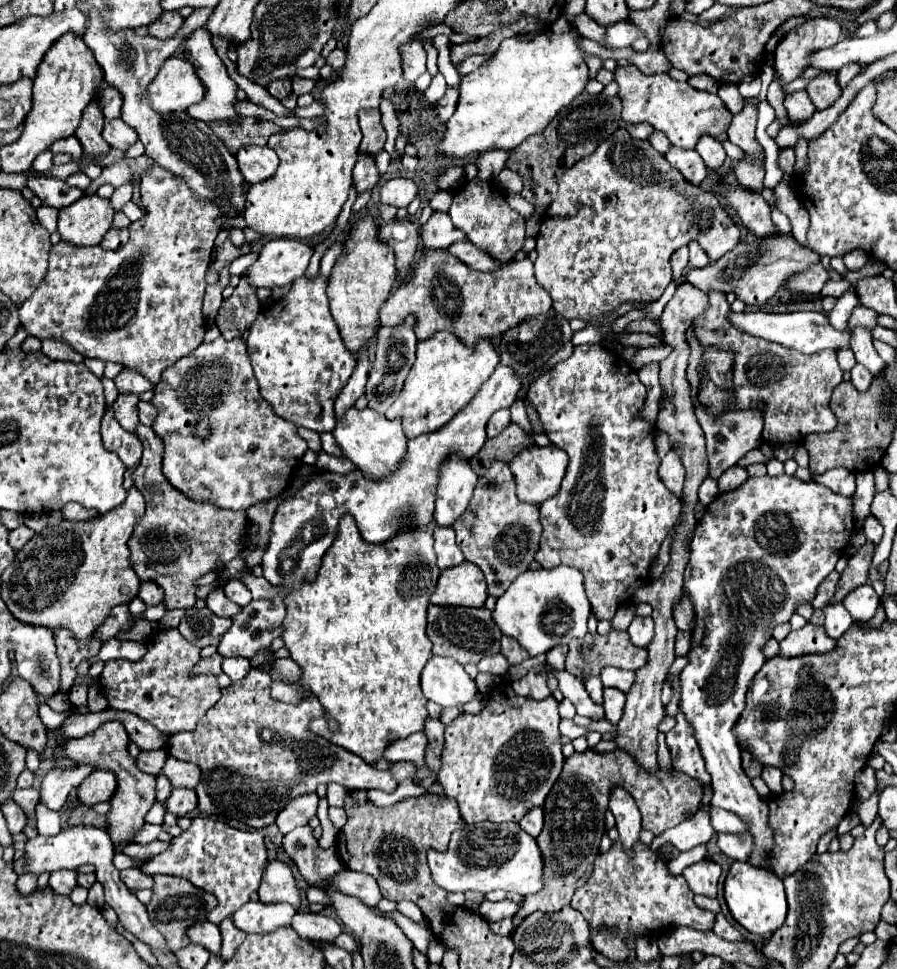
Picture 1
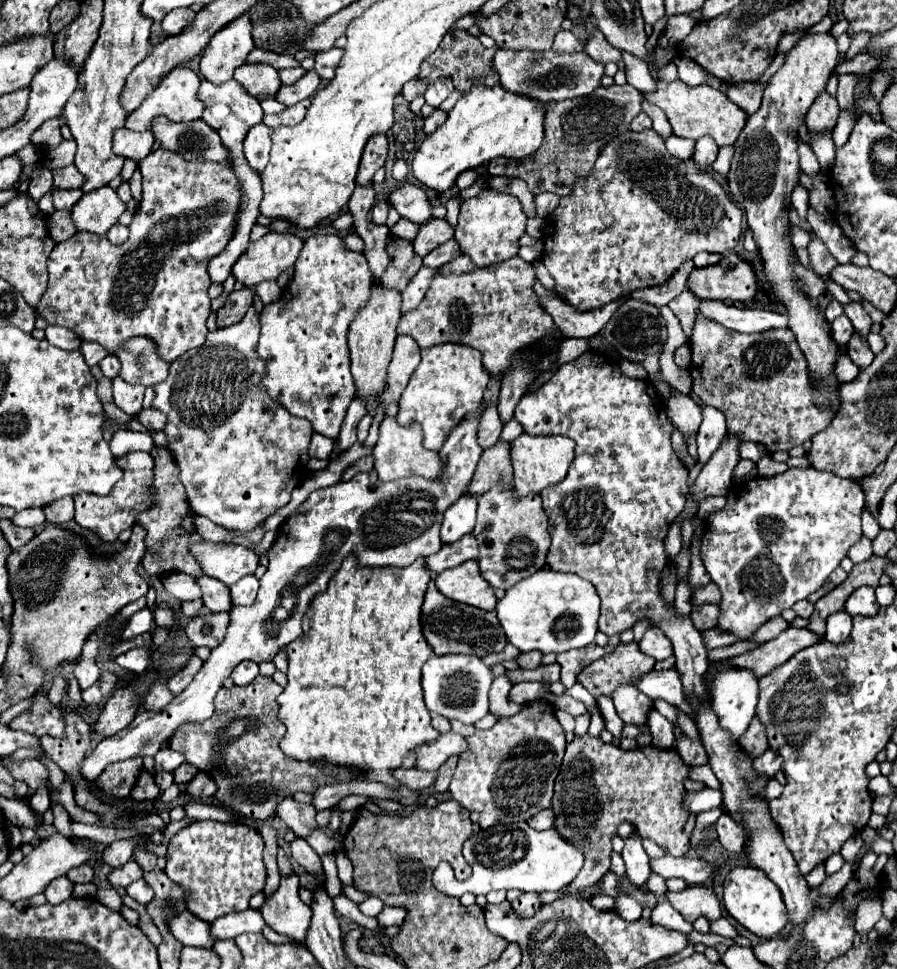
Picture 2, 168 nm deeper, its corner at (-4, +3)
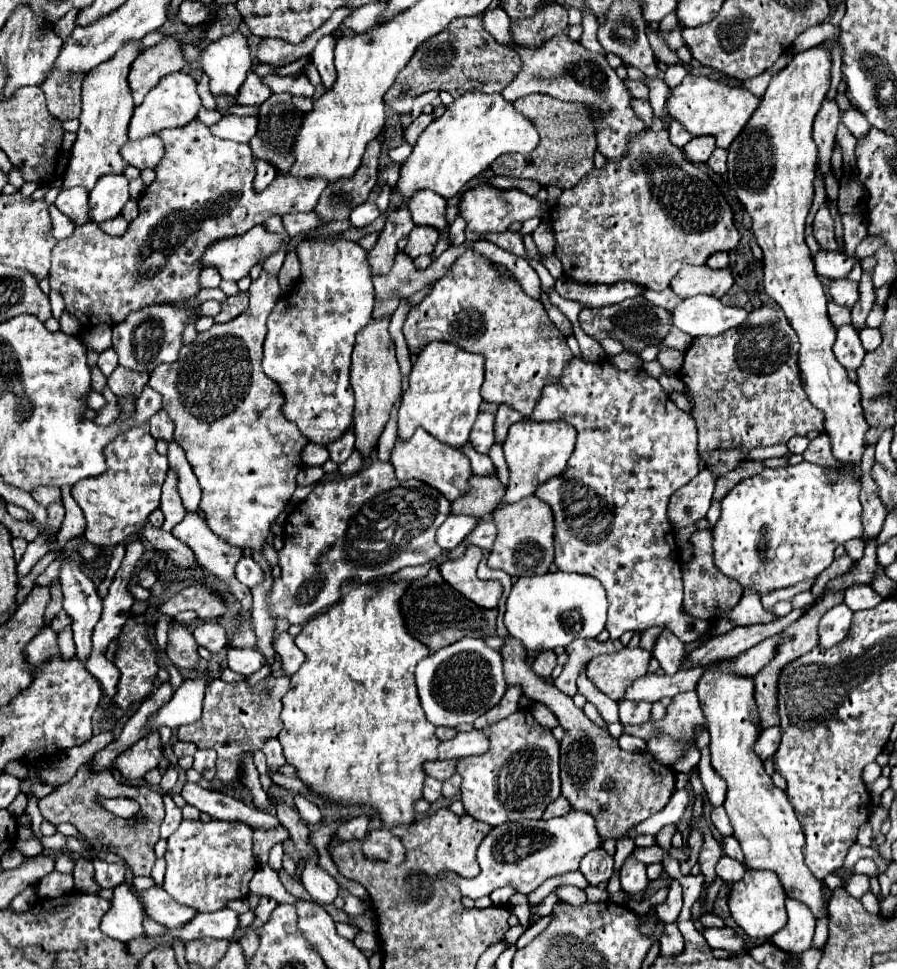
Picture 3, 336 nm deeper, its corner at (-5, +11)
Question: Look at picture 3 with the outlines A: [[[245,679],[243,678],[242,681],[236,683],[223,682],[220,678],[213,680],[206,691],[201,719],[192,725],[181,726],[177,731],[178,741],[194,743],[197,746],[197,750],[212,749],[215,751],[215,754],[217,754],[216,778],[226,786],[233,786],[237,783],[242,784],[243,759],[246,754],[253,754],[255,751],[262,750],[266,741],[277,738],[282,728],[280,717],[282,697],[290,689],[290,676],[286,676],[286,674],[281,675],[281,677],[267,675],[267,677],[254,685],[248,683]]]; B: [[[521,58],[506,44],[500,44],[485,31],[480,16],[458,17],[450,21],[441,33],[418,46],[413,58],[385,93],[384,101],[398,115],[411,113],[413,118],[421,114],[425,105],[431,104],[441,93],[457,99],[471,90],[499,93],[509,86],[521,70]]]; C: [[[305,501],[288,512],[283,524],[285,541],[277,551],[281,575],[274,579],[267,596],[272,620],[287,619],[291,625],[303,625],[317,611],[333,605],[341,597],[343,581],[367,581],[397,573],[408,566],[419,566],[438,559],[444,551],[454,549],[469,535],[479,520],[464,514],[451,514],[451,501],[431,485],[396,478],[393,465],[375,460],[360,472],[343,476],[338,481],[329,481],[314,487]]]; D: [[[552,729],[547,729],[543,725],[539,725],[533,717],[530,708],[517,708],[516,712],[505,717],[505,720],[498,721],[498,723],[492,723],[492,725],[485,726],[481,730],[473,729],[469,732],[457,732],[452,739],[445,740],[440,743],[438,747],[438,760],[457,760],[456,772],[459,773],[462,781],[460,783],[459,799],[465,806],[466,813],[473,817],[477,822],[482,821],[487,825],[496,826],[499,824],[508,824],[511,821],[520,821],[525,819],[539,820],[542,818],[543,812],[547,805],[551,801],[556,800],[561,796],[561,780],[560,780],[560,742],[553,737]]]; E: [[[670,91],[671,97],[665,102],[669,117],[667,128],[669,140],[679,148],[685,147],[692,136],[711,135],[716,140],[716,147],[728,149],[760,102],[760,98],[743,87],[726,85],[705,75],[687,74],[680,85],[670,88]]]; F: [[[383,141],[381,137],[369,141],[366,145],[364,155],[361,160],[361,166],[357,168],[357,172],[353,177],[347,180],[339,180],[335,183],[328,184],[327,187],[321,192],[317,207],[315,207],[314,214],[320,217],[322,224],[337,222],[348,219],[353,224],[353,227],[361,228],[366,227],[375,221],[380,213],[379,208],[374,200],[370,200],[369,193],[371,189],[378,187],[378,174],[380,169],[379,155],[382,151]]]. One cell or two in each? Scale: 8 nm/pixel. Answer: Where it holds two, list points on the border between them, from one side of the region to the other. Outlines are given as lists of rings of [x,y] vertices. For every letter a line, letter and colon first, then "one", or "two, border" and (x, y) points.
A: one
B: two, border (440, 93), (434, 89), (421, 92), (411, 101), (411, 112)
C: two, border (450, 513), (438, 527), (435, 534), (436, 542), (444, 550)
D: two, border (480, 730), (488, 740), (486, 751), (476, 755), (461, 756), (457, 760)
E: two, border (669, 119), (675, 118), (692, 135)
F: two, border (370, 200), (358, 204), (349, 213), (348, 218)

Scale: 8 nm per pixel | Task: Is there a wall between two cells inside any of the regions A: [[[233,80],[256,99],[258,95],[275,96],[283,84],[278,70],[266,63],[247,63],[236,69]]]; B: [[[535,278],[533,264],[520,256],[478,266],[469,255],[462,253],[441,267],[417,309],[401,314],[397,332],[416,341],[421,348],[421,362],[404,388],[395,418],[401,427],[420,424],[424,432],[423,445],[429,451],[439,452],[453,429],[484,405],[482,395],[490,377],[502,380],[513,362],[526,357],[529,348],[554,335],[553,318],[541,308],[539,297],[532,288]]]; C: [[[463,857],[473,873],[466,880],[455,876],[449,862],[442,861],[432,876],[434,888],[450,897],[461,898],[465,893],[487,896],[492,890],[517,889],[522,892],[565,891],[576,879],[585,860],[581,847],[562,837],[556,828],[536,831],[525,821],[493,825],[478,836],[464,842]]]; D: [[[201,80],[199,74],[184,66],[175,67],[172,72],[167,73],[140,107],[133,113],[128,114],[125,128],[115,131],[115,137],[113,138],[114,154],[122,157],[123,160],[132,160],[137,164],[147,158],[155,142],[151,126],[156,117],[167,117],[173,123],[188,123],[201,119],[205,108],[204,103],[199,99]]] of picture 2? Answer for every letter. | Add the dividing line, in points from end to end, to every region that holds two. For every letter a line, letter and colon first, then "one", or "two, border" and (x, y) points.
A: one
B: two, border (421, 349), (444, 342), (456, 342), (472, 346), (482, 356), (483, 368), (490, 376)
C: one
D: two, border (125, 128), (136, 131), (150, 130)

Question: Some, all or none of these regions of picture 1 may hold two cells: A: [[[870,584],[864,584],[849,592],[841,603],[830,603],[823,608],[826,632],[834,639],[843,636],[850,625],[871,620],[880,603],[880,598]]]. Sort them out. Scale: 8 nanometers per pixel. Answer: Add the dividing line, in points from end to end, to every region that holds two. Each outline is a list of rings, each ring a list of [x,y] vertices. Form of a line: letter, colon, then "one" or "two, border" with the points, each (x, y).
A: two, border (840, 603), (849, 613), (856, 623)

